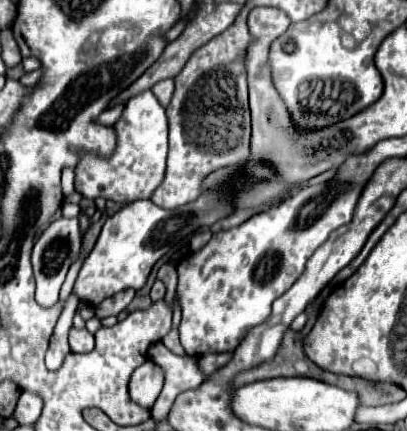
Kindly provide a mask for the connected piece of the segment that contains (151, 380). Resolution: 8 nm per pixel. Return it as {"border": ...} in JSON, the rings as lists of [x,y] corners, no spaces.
{"border":[[[147,359],[145,365],[139,365],[131,375],[131,381],[129,381],[131,399],[141,407],[151,409],[153,401],[161,393],[163,379],[165,379],[163,369],[157,363],[153,363],[151,359]]]}

